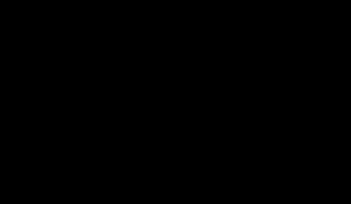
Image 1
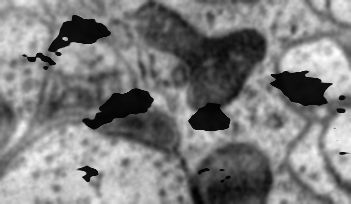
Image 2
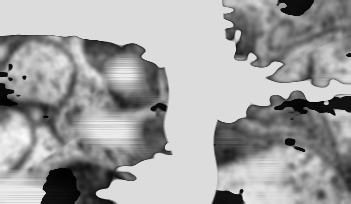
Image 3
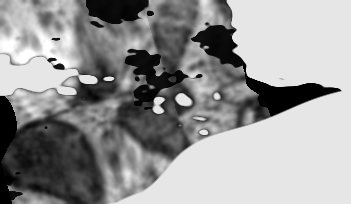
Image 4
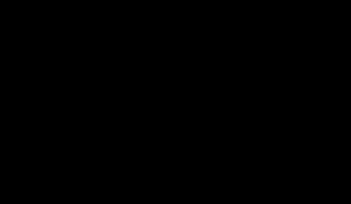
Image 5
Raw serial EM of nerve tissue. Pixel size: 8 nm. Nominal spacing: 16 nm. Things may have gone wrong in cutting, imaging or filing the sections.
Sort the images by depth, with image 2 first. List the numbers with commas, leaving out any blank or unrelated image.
2, 4, 3

